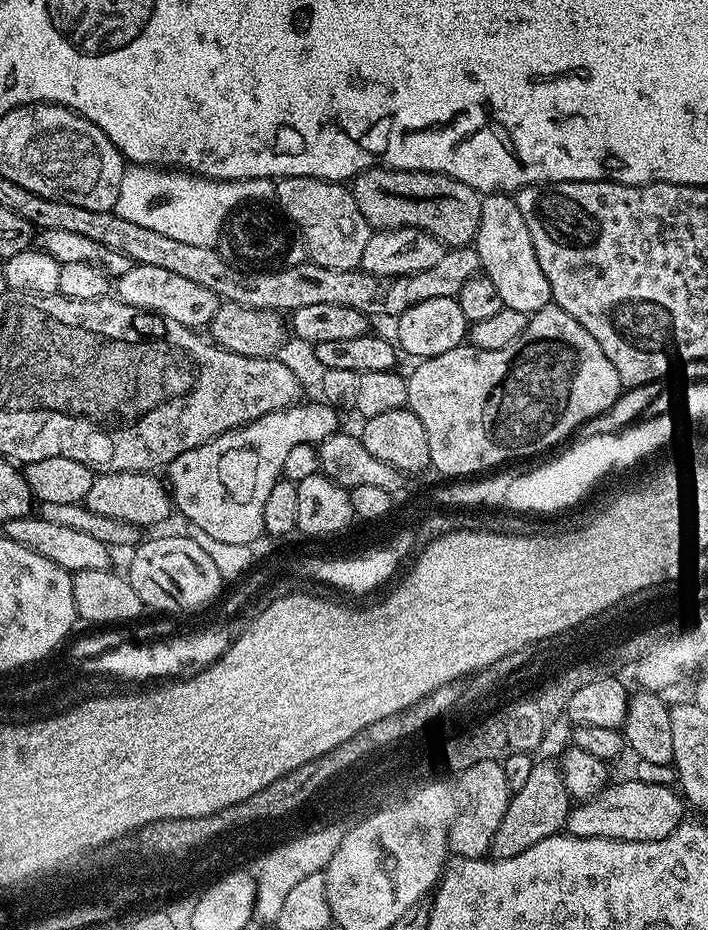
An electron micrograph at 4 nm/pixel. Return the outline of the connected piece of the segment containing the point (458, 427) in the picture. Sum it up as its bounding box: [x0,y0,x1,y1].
[406,302,622,478]

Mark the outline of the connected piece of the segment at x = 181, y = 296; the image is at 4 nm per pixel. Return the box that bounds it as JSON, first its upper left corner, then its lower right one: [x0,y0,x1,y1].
[114,263,217,328]

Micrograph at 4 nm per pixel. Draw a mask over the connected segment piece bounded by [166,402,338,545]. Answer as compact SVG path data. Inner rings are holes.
M315 403L271 412L194 450L178 454L178 458L166 465L166 484L175 511L221 542L251 545L264 532L262 506L266 506L270 490L281 479L286 454L294 446L315 445L337 431L337 409Z

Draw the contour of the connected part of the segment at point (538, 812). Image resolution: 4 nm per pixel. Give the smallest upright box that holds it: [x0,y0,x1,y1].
[493,758,572,858]

